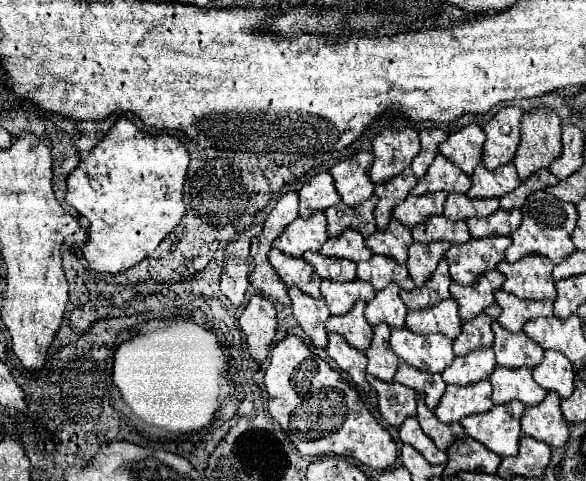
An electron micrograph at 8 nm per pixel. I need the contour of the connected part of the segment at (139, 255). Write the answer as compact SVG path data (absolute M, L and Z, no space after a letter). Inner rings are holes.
M120 117L106 137L88 153L84 161L68 175L68 191L66 201L90 221L88 239L84 243L84 257L88 265L106 275L122 273L144 257L148 257L160 241L180 223L184 217L184 201L182 201L182 187L188 169L188 151L174 135L150 135L138 129L130 119Z

